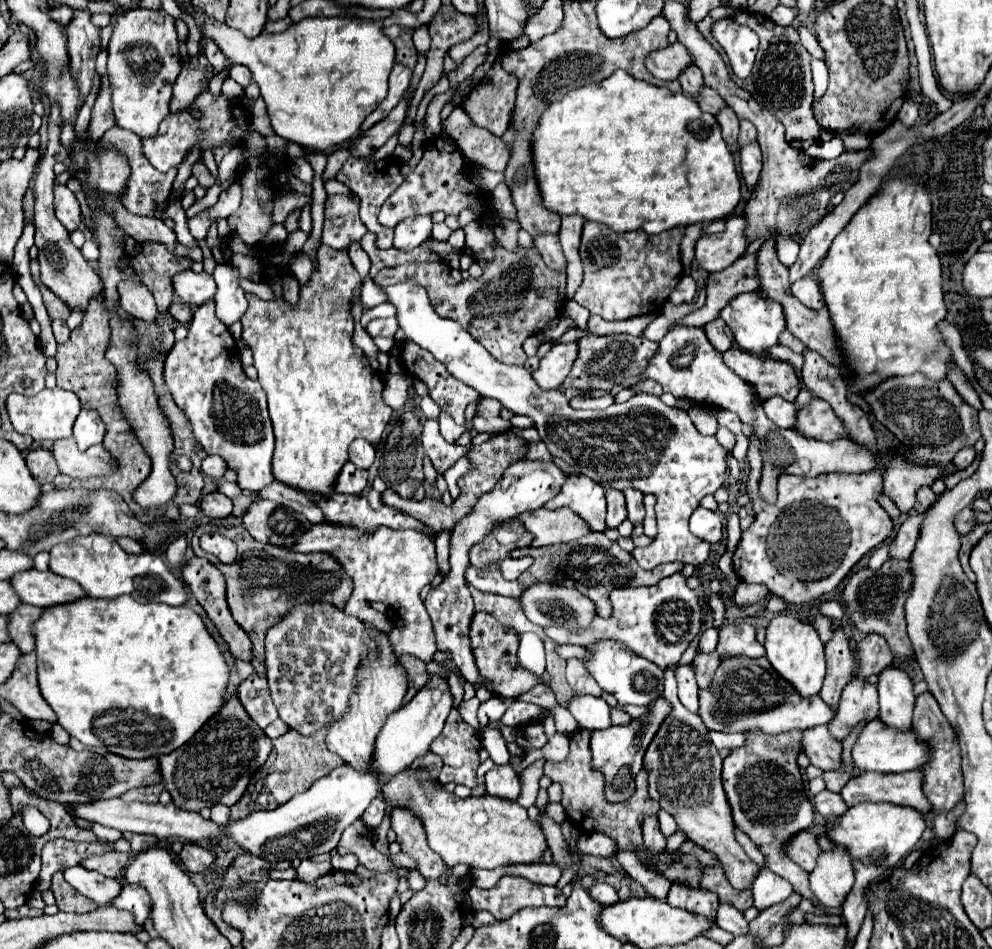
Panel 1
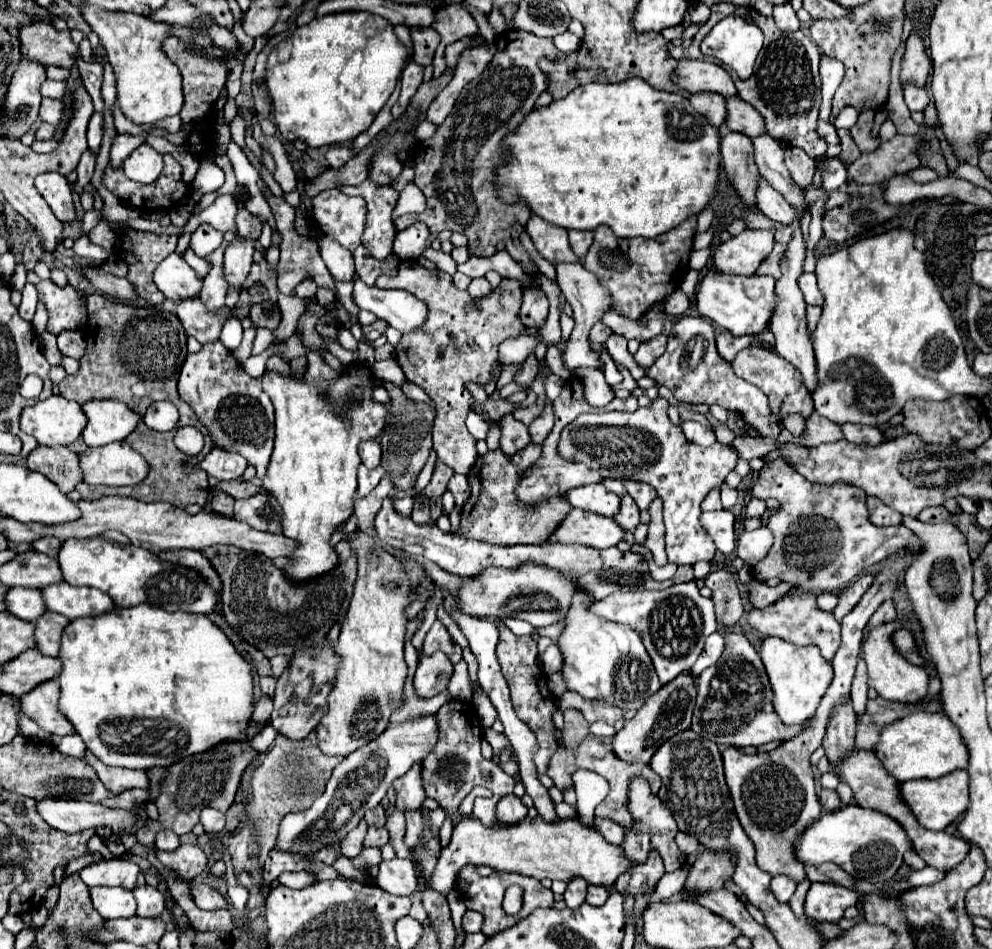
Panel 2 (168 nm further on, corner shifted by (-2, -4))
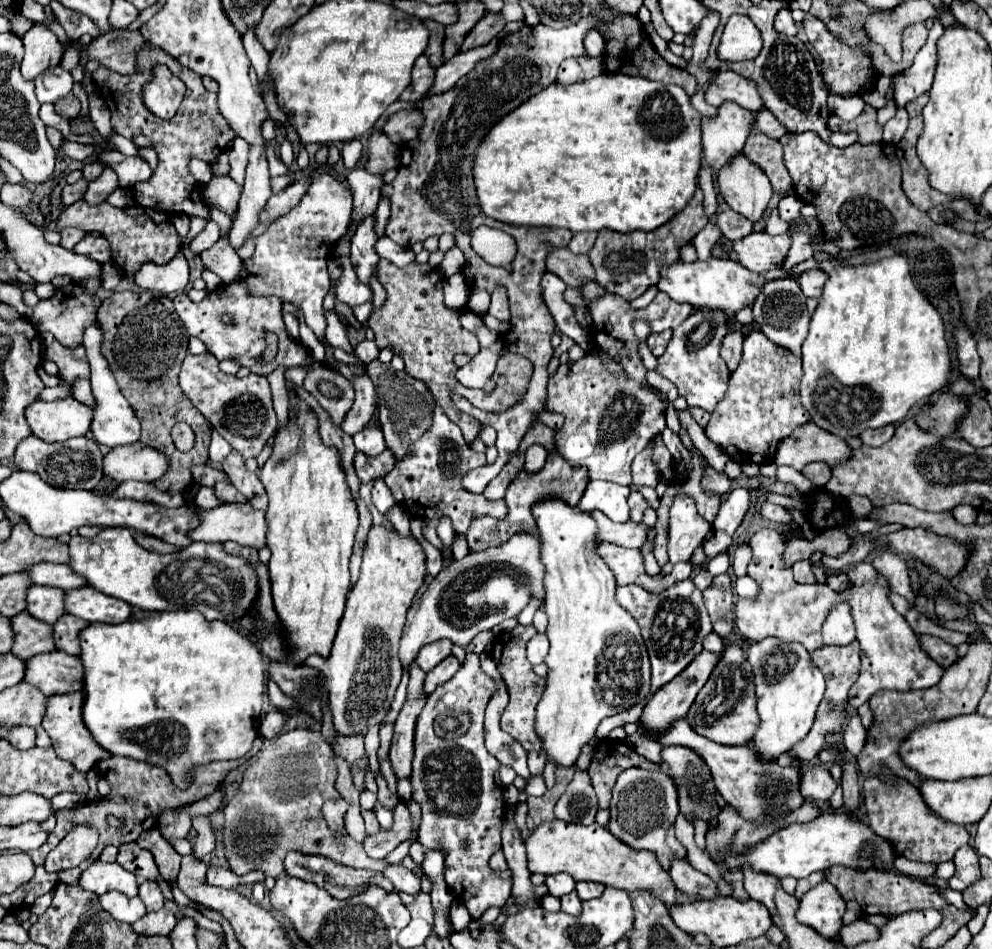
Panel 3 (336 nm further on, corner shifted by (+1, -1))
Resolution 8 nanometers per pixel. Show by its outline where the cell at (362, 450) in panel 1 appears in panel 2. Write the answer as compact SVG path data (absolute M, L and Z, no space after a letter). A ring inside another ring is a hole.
M366 440L360 444L358 448L358 454L360 454L360 460L366 468L376 468L380 464L380 444L378 440Z

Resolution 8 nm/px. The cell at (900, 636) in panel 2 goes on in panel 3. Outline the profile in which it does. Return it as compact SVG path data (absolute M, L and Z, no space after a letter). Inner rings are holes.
M919 635L919 643L923 647L923 651L927 651L937 663L941 663L943 667L953 665L955 661L959 661L959 651L957 647L945 643L939 637L931 637L931 635Z

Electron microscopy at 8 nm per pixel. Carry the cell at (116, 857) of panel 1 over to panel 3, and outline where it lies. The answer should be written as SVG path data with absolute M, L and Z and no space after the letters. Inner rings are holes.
M99 859L93 861L91 867L81 875L79 885L97 895L107 891L119 891L127 897L135 897L139 891L137 879L131 871L123 869L119 863L103 863Z

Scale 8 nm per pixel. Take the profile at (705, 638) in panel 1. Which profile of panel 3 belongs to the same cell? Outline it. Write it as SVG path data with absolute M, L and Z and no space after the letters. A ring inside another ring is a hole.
M709 633L703 641L703 649L713 651L713 653L721 653L721 649L725 649L725 645L723 645L723 639L717 633Z

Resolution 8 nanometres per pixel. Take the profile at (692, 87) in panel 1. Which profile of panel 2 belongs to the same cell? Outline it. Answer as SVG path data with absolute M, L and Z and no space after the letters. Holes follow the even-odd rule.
M696 92L690 96L690 106L698 110L706 120L720 128L726 118L726 108L724 108L724 96L716 96L716 92Z

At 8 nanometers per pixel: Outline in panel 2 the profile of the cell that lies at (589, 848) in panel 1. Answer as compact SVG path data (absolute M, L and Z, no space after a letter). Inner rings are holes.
M634 778L632 780L630 794L628 794L628 808L630 808L632 818L634 818L636 824L634 824L632 830L626 832L626 840L622 842L624 856L628 856L628 860L632 860L632 862L644 862L646 856L648 856L648 850L656 848L656 850L660 850L660 854L664 858L666 872L674 872L676 868L680 868L682 852L678 850L678 846L674 842L674 836L678 832L676 822L674 822L672 814L668 812L668 808L658 800L658 796L654 796L650 792L646 780L642 780L642 778Z

